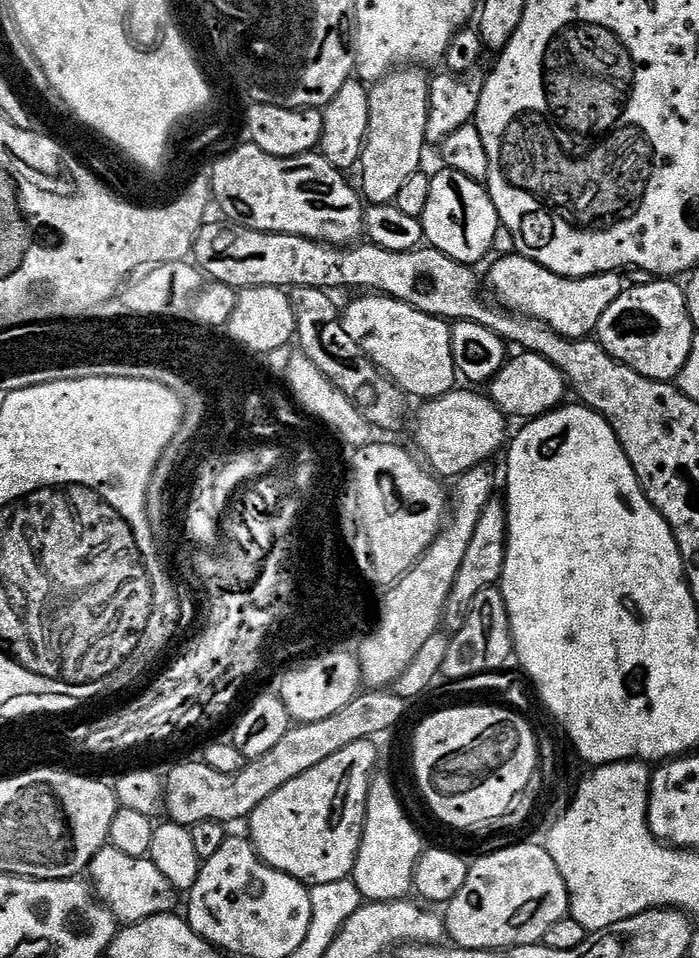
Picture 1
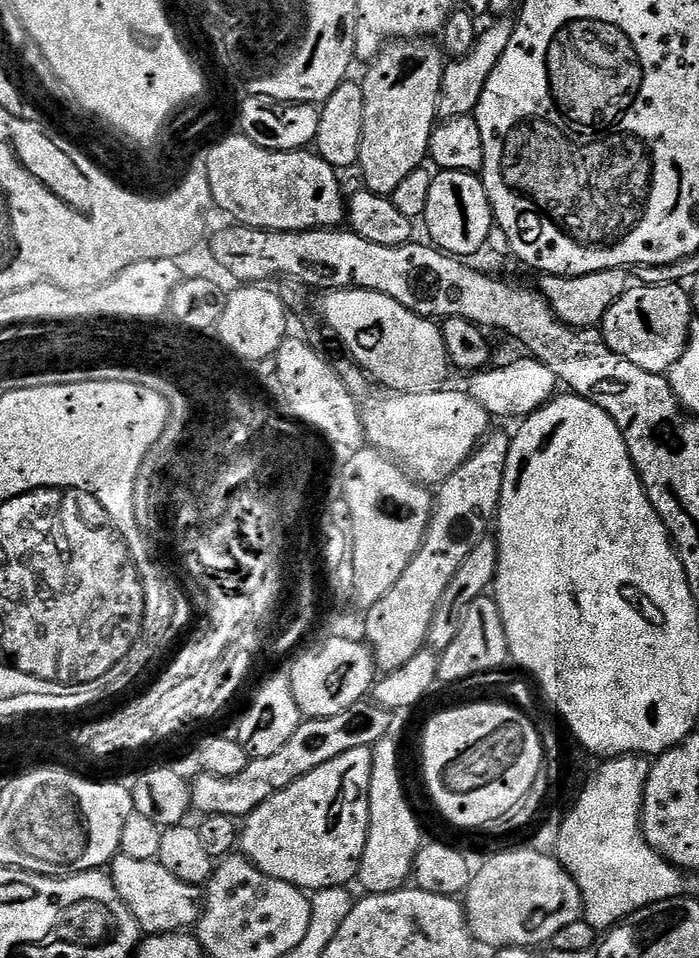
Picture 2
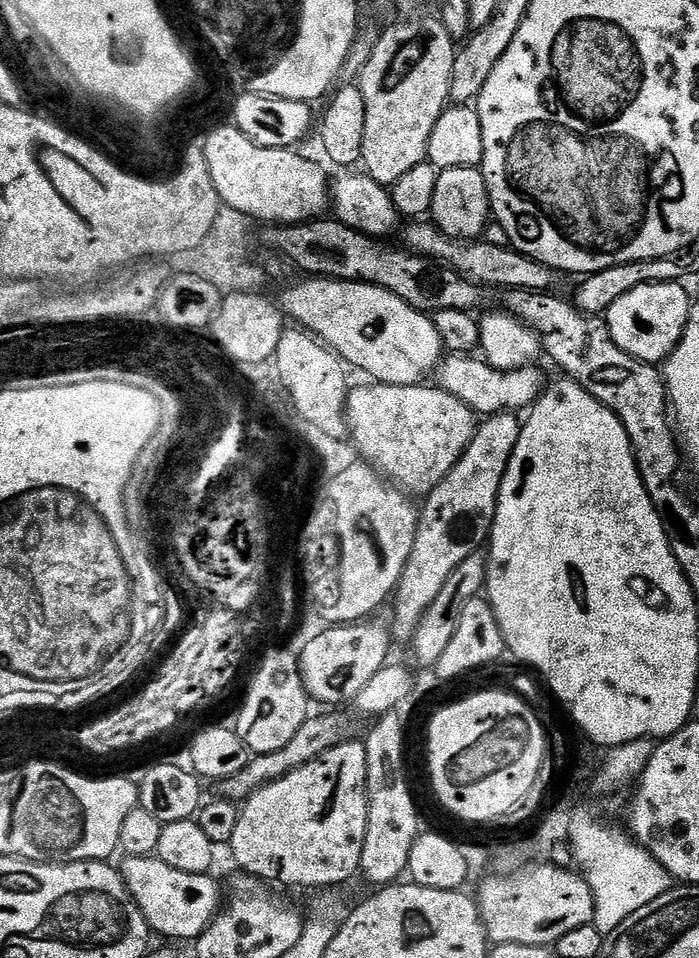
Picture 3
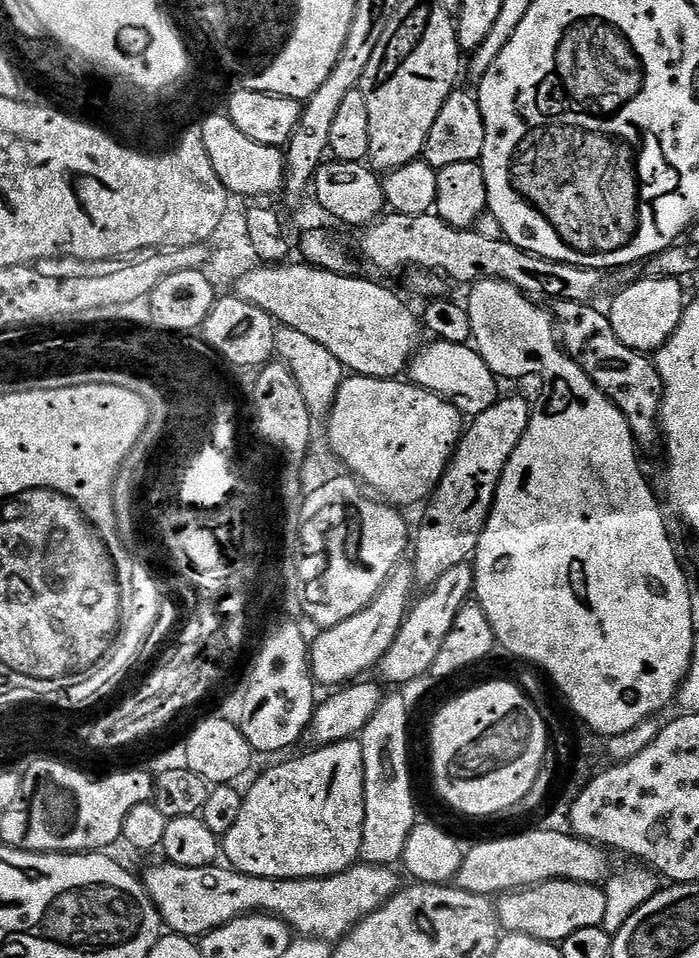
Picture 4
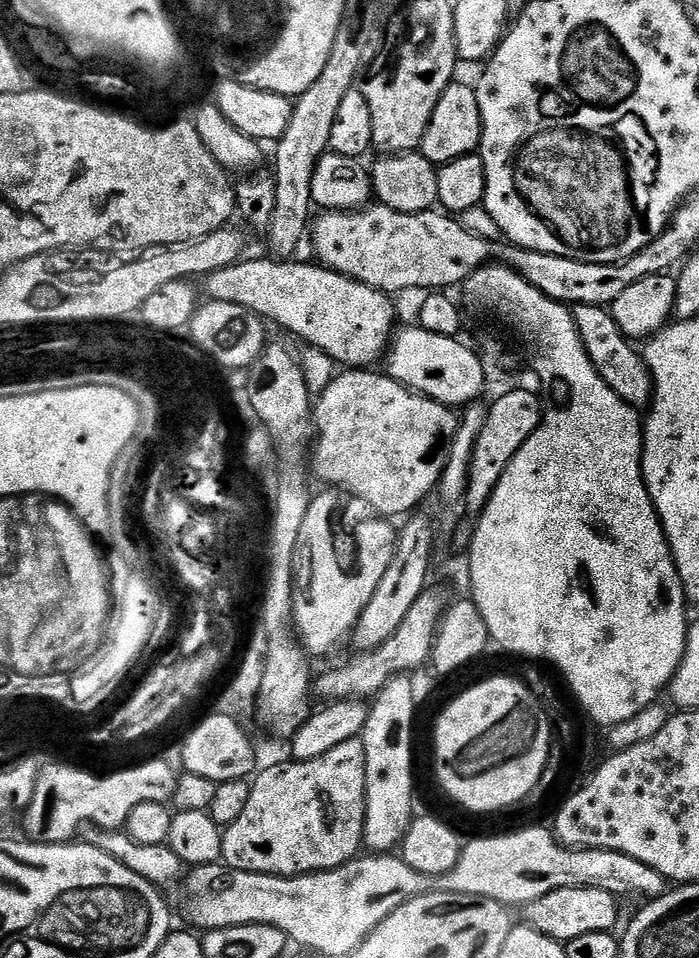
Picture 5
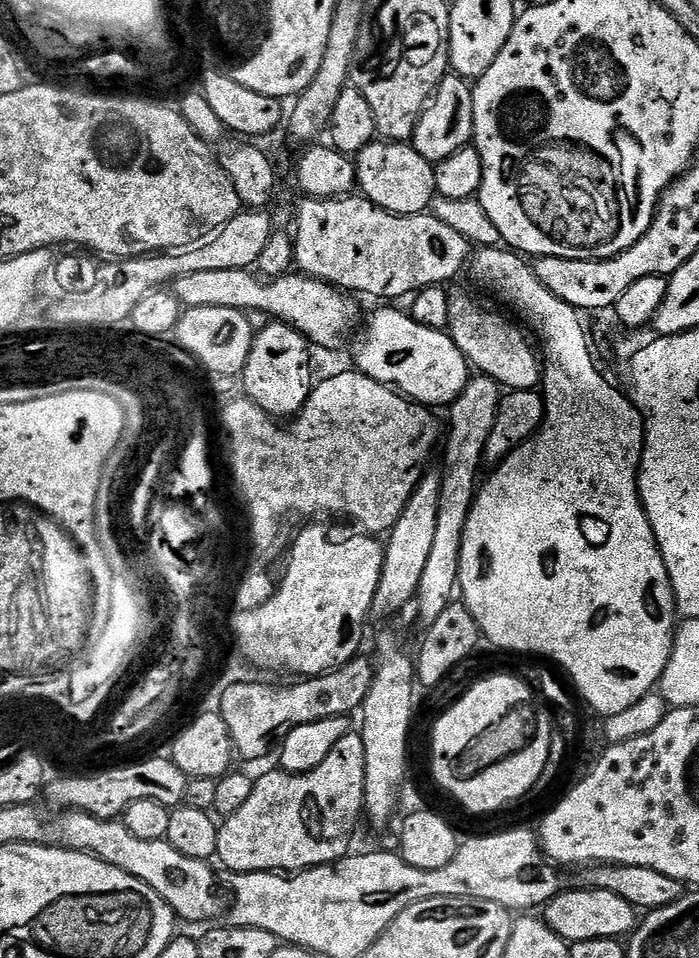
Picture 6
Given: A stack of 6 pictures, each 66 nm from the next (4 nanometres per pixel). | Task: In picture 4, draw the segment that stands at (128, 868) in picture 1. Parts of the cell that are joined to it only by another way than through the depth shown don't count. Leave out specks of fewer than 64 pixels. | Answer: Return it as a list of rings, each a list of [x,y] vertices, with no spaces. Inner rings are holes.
[[[159,862],[148,873],[143,873],[142,883],[149,898],[158,910],[163,927],[169,933],[189,938],[199,938],[215,928],[220,928],[239,916],[267,914],[279,916],[301,937],[316,937],[327,942],[339,942],[365,920],[374,910],[383,906],[390,897],[395,896],[402,881],[392,873],[393,869],[379,864],[357,862],[345,872],[325,876],[323,880],[263,880],[257,876],[247,876],[231,867],[213,866],[210,868],[187,868],[177,864]]]

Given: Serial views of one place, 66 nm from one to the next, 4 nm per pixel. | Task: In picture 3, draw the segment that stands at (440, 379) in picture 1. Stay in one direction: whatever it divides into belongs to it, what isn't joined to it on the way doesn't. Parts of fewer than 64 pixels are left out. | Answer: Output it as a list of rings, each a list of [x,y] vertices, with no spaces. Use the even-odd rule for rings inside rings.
[[[304,278],[287,285],[278,296],[278,303],[287,319],[319,338],[343,360],[345,365],[361,368],[365,377],[382,384],[410,386],[424,384],[427,376],[437,371],[446,349],[436,329],[436,321],[429,313],[419,312],[414,306],[402,302],[392,292],[377,284],[358,284],[350,280]]]

